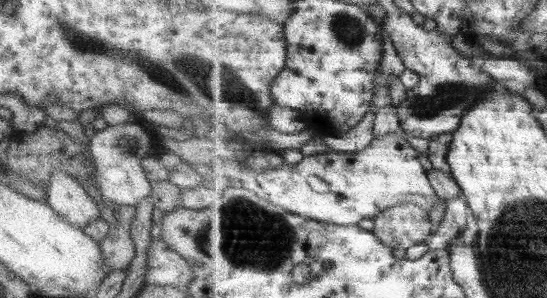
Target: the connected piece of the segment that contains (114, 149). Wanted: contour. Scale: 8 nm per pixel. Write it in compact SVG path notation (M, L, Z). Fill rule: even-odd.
M131 118L126 123L96 131L90 141L90 149L96 170L95 183L104 201L113 201L120 206L137 206L141 199L151 196L152 186L142 169L142 160L152 149L152 135L140 123Z

